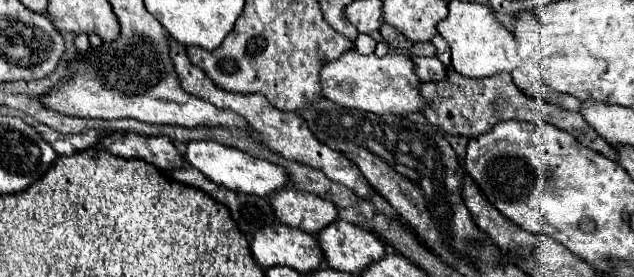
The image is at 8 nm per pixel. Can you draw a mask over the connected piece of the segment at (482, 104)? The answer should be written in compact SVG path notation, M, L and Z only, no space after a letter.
M452 66L446 68L446 76L438 82L422 82L420 86L420 94L426 98L428 106L424 108L424 116L428 118L430 124L438 126L442 132L446 134L458 134L458 136L478 136L482 132L492 130L492 126L496 122L502 120L522 120L522 122L534 122L534 124L552 124L558 126L560 130L566 130L568 134L576 136L580 140L580 144L604 154L606 158L616 158L614 148L600 138L586 122L584 118L580 118L580 112L572 112L572 110L564 110L556 104L532 98L522 94L514 82L512 76L506 72L500 72L496 76L488 76L488 78L464 78L460 74L456 74L456 70L452 70Z

